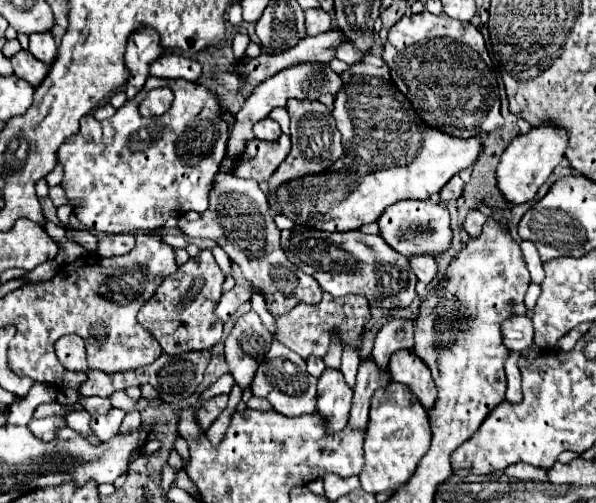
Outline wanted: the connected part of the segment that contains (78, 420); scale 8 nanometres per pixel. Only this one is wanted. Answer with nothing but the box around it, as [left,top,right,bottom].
[65,410,100,444]

